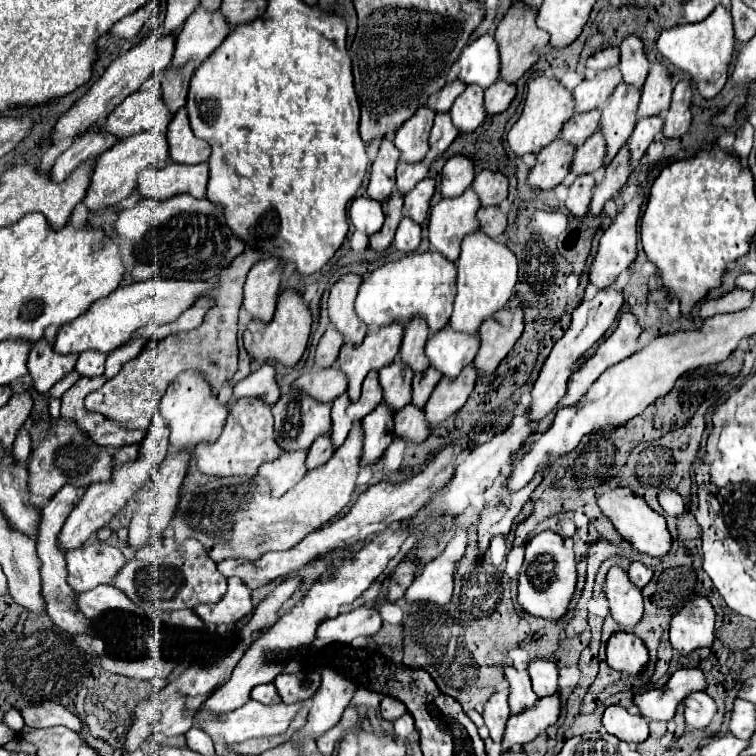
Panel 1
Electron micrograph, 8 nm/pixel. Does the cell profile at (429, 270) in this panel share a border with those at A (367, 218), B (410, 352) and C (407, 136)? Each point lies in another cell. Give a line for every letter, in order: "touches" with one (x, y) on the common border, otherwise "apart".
A: apart
B: touches (421, 318)
C: apart

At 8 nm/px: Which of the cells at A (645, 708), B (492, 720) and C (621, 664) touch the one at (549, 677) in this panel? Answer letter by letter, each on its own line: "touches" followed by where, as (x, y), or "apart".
A: apart
B: apart
C: apart

